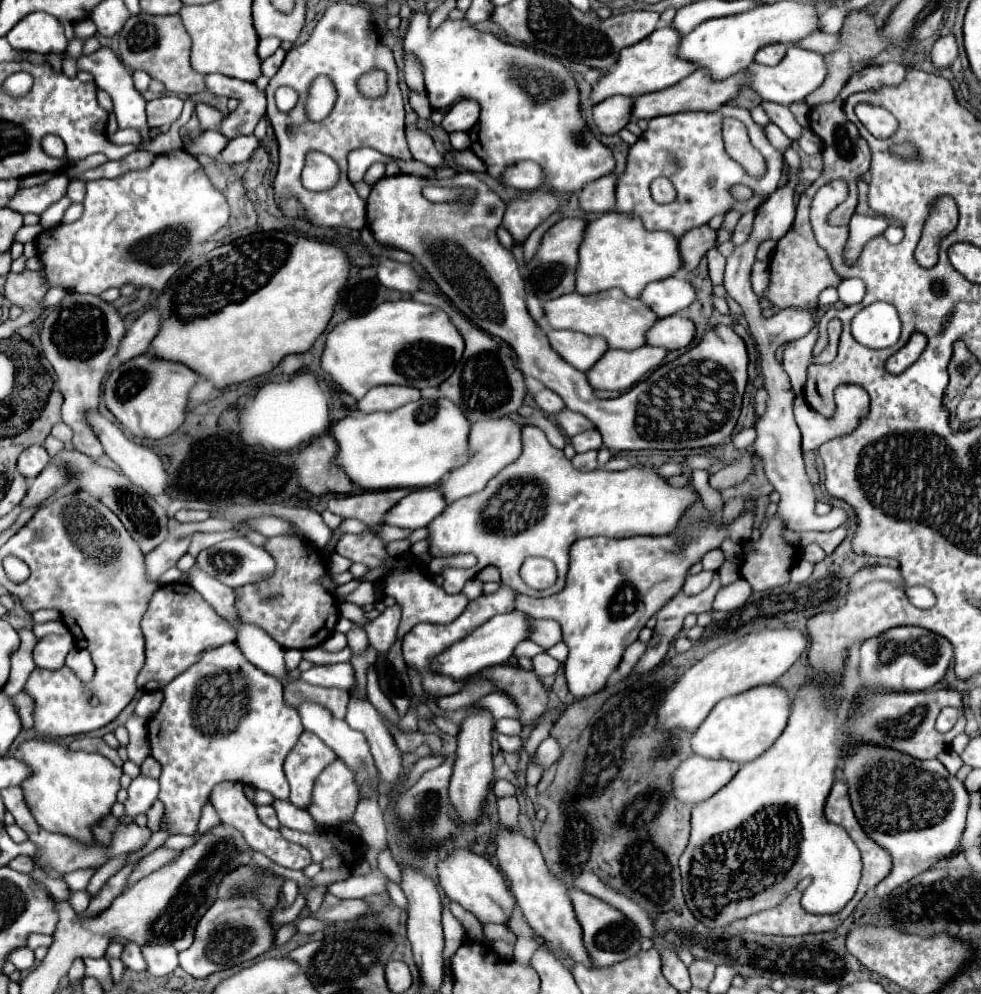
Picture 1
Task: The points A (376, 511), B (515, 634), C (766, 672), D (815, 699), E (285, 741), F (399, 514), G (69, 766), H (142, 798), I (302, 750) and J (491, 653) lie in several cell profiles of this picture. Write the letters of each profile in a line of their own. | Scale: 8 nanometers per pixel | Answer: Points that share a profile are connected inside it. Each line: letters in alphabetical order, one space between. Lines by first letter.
A
B J
C
D
E
F
G
H
I

